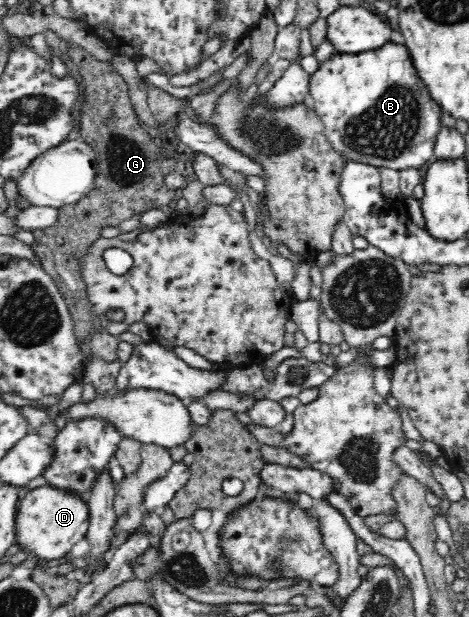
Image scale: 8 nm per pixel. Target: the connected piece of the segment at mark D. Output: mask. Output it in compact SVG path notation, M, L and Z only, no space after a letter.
M44 485L27 491L20 501L17 511L16 540L20 555L31 552L38 559L56 563L63 560L79 540L84 538L89 528L89 503L77 491Z

